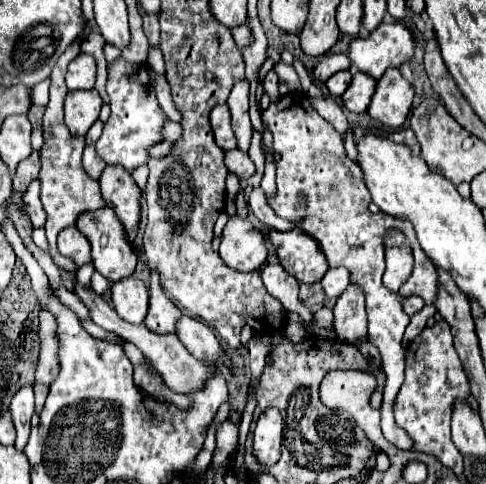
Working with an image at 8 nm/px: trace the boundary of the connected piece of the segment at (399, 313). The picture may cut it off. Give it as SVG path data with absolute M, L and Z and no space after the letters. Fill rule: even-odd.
M305 93L283 95L279 101L271 103L265 109L263 119L273 133L273 149L275 153L279 153L277 193L275 197L269 197L269 205L279 217L291 221L303 219L303 225L299 227L321 245L329 267L345 267L351 275L351 283L363 289L369 317L369 341L381 351L383 373L387 375L381 405L381 429L385 439L395 447L413 449L413 439L401 427L397 427L393 419L393 403L403 383L405 369L401 339L405 327L409 325L409 315L403 311L403 301L411 295L417 295L427 305L433 305L439 291L437 269L435 265L431 265L431 261L427 261L423 249L419 249L419 243L415 241L415 231L411 229L411 225L407 225L407 221L395 221L395 217L387 217L385 213L369 211L371 195L367 191L361 167L347 157L341 135L313 109L311 99ZM299 193L307 195L305 207L301 207L297 201ZM395 229L405 235L415 255L413 275L407 279L407 283L401 285L399 293L391 293L381 283L385 271L385 237Z

